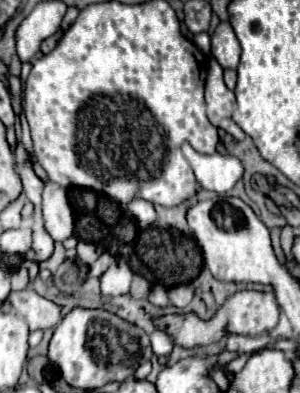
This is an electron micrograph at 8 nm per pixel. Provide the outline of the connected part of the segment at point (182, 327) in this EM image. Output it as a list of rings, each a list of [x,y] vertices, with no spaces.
[[[242,290],[232,294],[208,320],[200,318],[194,312],[186,314],[166,314],[154,318],[154,326],[162,332],[166,332],[172,340],[172,344],[182,348],[198,348],[208,346],[218,340],[222,340],[226,334],[244,334],[244,336],[258,336],[262,332],[270,332],[276,328],[280,320],[280,306],[276,302],[274,292],[258,292],[258,290]]]

